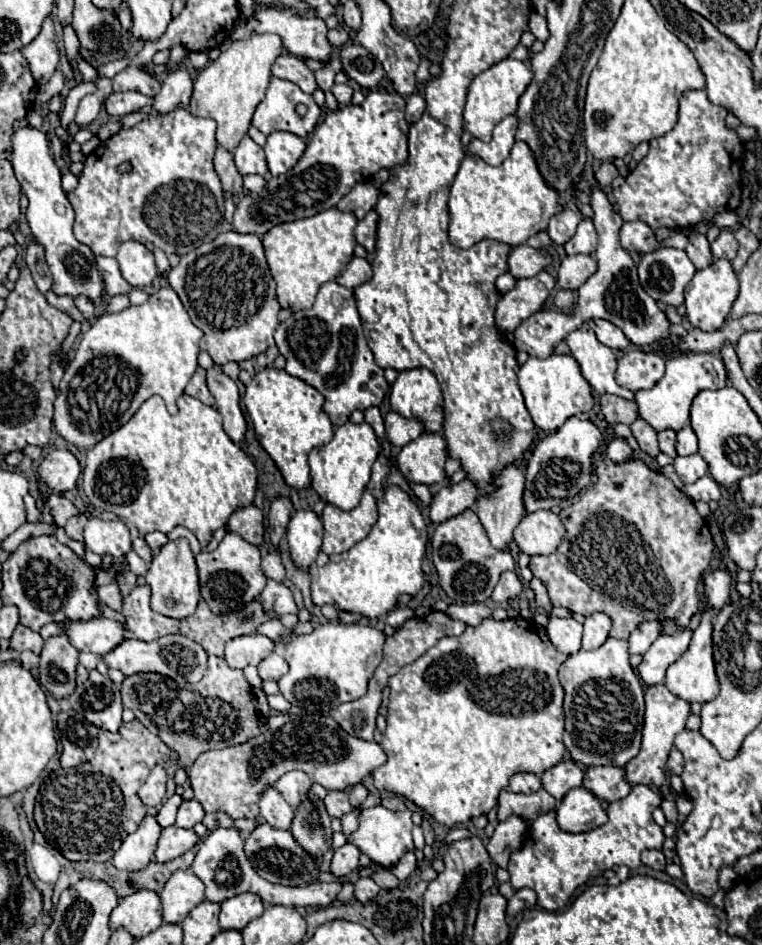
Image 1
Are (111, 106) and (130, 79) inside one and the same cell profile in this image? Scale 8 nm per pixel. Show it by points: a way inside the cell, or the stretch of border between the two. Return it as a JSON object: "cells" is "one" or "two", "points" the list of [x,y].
{"cells":"two","points":[[112,91],[133,91],[144,94],[147,98],[154,99]]}

